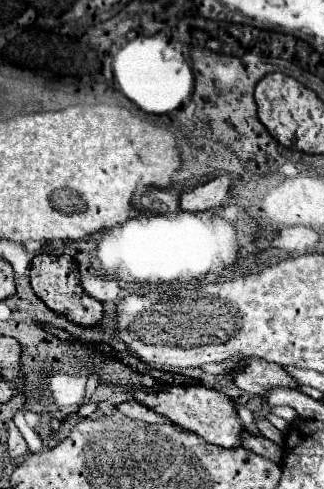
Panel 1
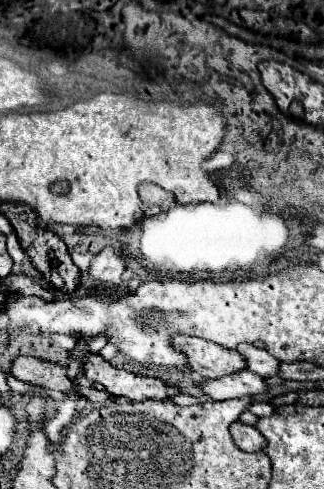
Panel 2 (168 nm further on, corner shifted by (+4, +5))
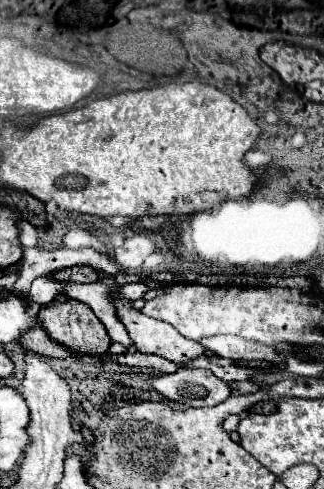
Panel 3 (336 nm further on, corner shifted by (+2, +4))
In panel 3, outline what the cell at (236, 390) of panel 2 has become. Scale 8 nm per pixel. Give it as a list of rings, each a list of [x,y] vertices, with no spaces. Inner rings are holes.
[[[177,369],[175,373],[165,373],[165,375],[159,375],[157,379],[153,379],[151,387],[165,399],[179,403],[183,407],[213,407],[229,397],[227,383],[217,379],[207,369]]]

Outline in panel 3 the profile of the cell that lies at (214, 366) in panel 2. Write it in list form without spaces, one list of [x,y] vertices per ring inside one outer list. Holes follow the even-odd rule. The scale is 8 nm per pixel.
[[[97,269],[97,273],[99,273],[99,283],[105,283],[105,285],[111,289],[111,297],[113,297],[115,313],[117,313],[119,321],[125,325],[125,329],[127,329],[127,333],[129,333],[131,341],[137,345],[137,349],[139,349],[139,351],[143,351],[143,353],[155,353],[155,355],[159,355],[159,357],[165,357],[165,359],[169,359],[169,361],[177,363],[177,365],[185,365],[187,361],[191,361],[191,359],[195,359],[195,357],[201,357],[201,355],[207,355],[207,357],[209,357],[209,355],[213,355],[211,351],[207,351],[205,347],[201,347],[197,341],[185,339],[181,333],[177,333],[177,331],[175,331],[175,327],[173,327],[173,325],[169,325],[169,323],[165,323],[165,321],[157,321],[157,319],[151,319],[151,317],[143,315],[139,309],[135,309],[135,307],[133,307],[131,299],[119,297],[119,293],[117,293],[119,285],[115,283],[115,277],[107,275],[107,273],[105,273],[105,271],[101,271],[101,269]]]

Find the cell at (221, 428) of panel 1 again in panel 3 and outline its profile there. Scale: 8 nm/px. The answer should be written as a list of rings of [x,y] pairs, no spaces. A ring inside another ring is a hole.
[[[67,299],[67,301],[51,301],[47,305],[41,307],[39,311],[39,321],[43,325],[43,329],[47,331],[47,335],[51,339],[55,339],[57,343],[69,347],[73,353],[85,353],[89,357],[99,357],[107,353],[112,342],[103,327],[103,323],[95,317],[95,313],[81,301],[75,299]]]

